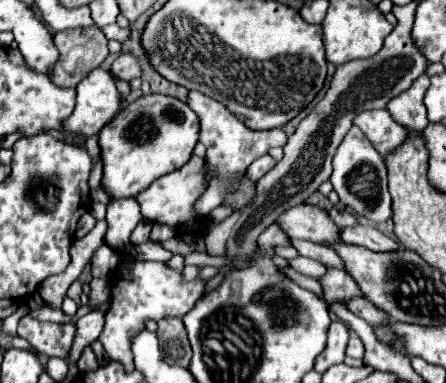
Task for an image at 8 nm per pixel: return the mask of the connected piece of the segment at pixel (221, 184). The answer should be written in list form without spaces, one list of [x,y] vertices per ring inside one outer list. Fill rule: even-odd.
[[[190,91],[188,95],[188,107],[200,117],[200,141],[206,145],[206,161],[212,169],[218,171],[218,177],[212,179],[210,187],[200,195],[200,199],[194,203],[194,213],[200,217],[206,217],[214,207],[222,203],[226,193],[230,193],[230,181],[238,177],[238,173],[246,171],[248,165],[256,159],[268,153],[270,147],[284,147],[286,145],[286,133],[282,129],[272,129],[272,131],[252,131],[248,129],[242,121],[238,121],[224,105],[218,101],[204,97],[200,91]]]

